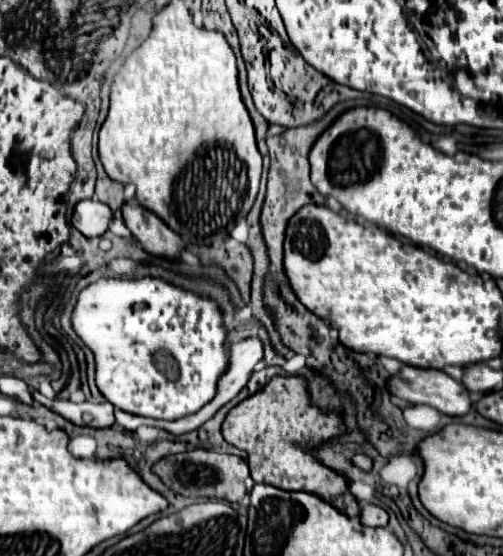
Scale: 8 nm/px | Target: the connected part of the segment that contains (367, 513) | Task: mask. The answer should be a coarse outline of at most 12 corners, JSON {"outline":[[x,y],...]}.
{"outline":[[376,504],[362,506],[362,524],[386,526],[388,512]]}

